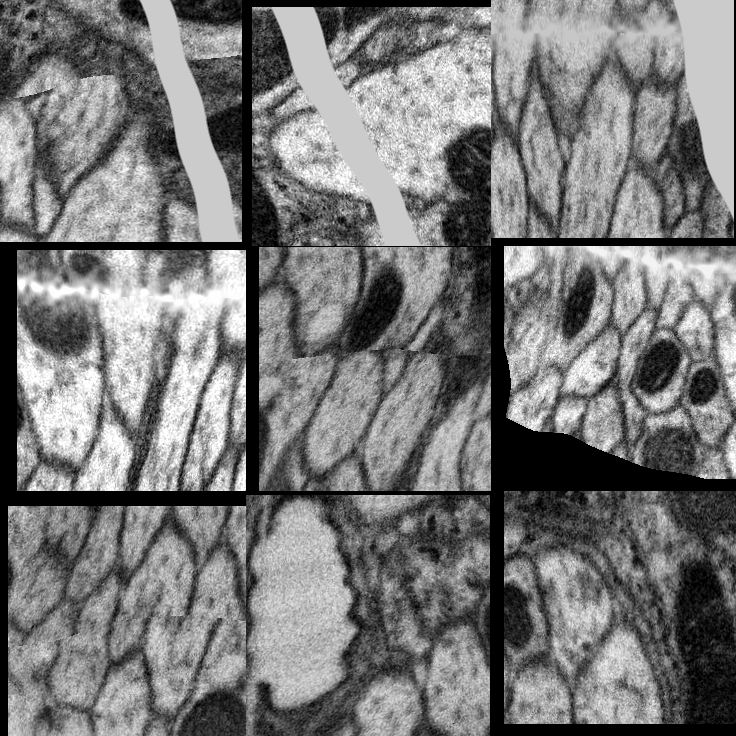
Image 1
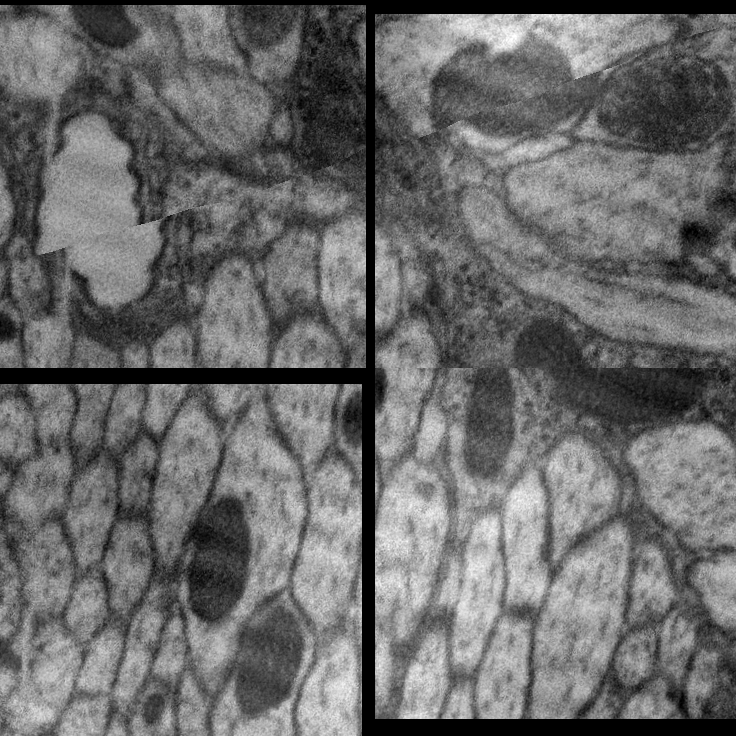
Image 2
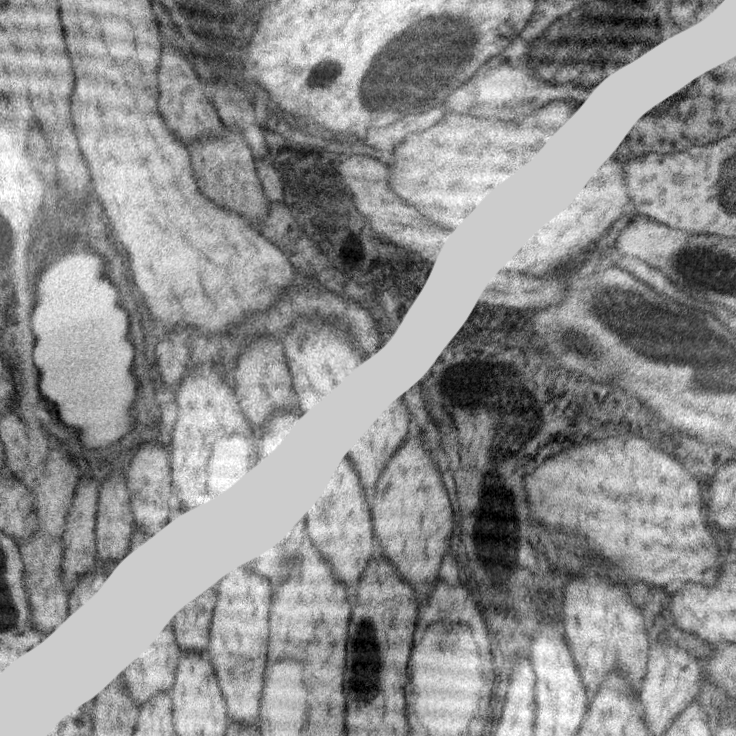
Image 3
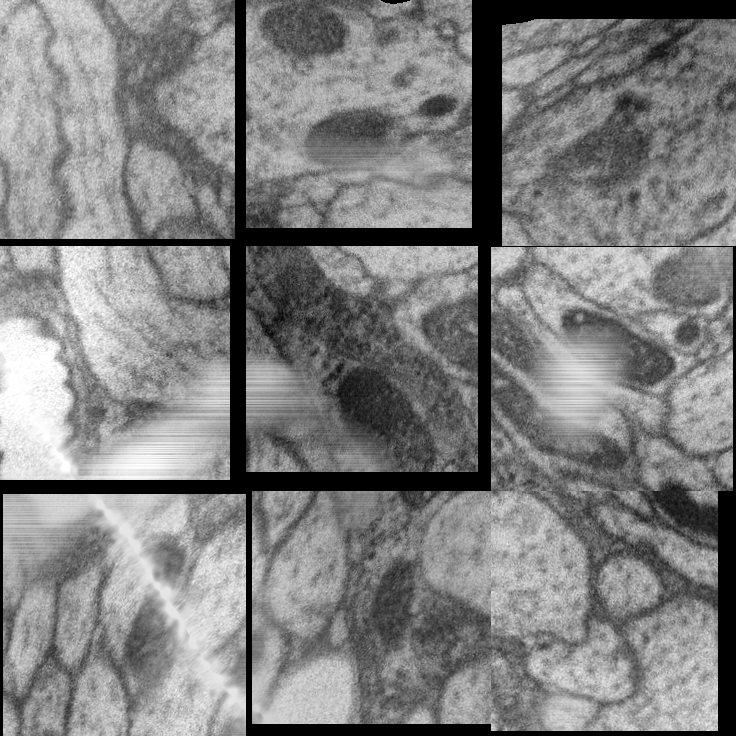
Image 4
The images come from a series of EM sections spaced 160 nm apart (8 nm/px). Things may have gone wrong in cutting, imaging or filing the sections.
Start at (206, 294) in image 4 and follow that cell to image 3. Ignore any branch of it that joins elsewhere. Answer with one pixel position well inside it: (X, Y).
(226, 167)

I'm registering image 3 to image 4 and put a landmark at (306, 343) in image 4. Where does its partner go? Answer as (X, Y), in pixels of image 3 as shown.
(349, 295)

